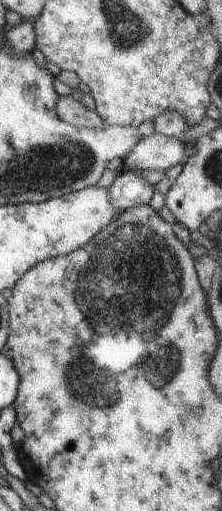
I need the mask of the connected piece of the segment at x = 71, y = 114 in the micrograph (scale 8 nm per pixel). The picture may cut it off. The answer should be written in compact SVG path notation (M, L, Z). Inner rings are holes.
M61 95L56 100L54 109L56 111L56 115L61 119L61 122L66 122L71 126L89 130L103 130L107 127L96 111L87 109L85 105L75 101L72 95Z

